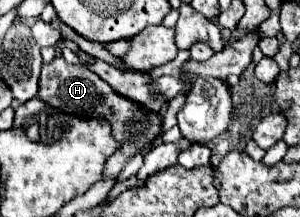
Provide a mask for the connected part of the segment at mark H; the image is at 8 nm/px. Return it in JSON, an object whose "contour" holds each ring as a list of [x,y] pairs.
{"contour":[[[54,59],[48,65],[42,65],[40,81],[38,81],[38,97],[40,101],[48,103],[50,107],[70,113],[74,117],[88,117],[88,119],[102,119],[108,121],[112,127],[112,137],[120,143],[120,149],[108,157],[104,165],[102,177],[118,177],[120,171],[126,167],[130,157],[136,153],[146,153],[148,149],[154,147],[156,139],[162,133],[162,115],[152,113],[150,109],[144,109],[142,105],[136,105],[136,101],[128,101],[120,97],[114,89],[106,85],[96,73],[88,71],[84,65],[66,65],[64,59]]]}

